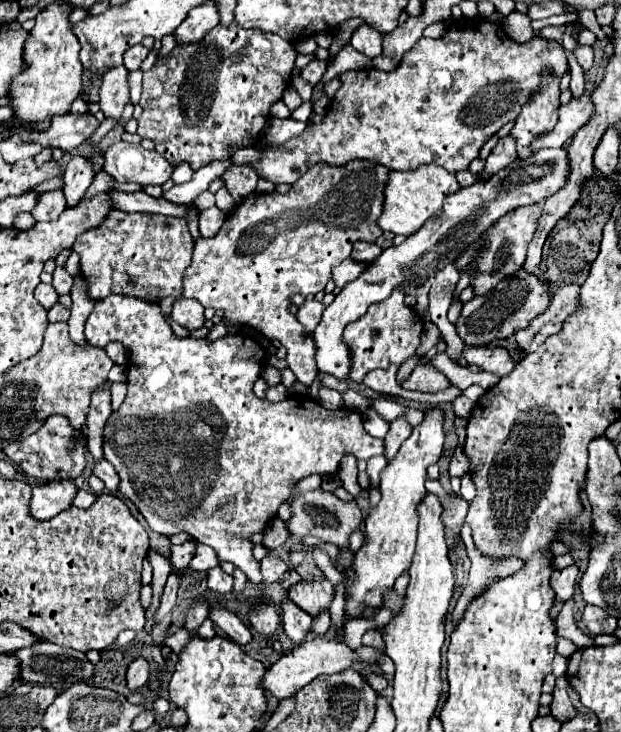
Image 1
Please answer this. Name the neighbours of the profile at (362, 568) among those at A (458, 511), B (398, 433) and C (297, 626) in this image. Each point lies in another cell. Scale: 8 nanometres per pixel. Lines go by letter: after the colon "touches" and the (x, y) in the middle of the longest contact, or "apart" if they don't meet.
A: touches (425, 484)
B: touches (401, 444)
C: apart

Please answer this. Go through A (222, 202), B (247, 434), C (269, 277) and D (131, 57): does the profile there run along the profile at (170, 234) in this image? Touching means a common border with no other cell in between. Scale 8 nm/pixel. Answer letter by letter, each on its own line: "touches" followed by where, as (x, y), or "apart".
A: apart
B: touches (128, 296)
C: touches (186, 269)
D: apart

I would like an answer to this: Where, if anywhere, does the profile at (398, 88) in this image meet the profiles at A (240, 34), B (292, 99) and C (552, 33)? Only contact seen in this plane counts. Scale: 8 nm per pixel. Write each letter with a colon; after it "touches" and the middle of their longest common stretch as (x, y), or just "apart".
A: touches (242, 148)
B: apart
C: touches (552, 40)

